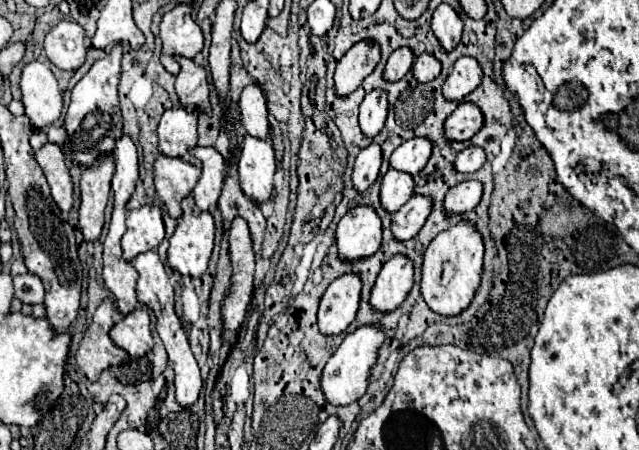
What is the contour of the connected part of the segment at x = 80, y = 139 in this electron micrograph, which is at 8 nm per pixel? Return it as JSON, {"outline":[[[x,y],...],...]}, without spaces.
{"outline":[[[119,43],[105,59],[95,61],[87,75],[73,87],[71,105],[65,115],[65,129],[69,133],[69,141],[67,145],[63,145],[65,157],[71,161],[81,161],[81,165],[89,165],[101,153],[113,151],[117,137],[121,137],[121,107],[117,91],[121,79],[121,55],[123,45]]]}

